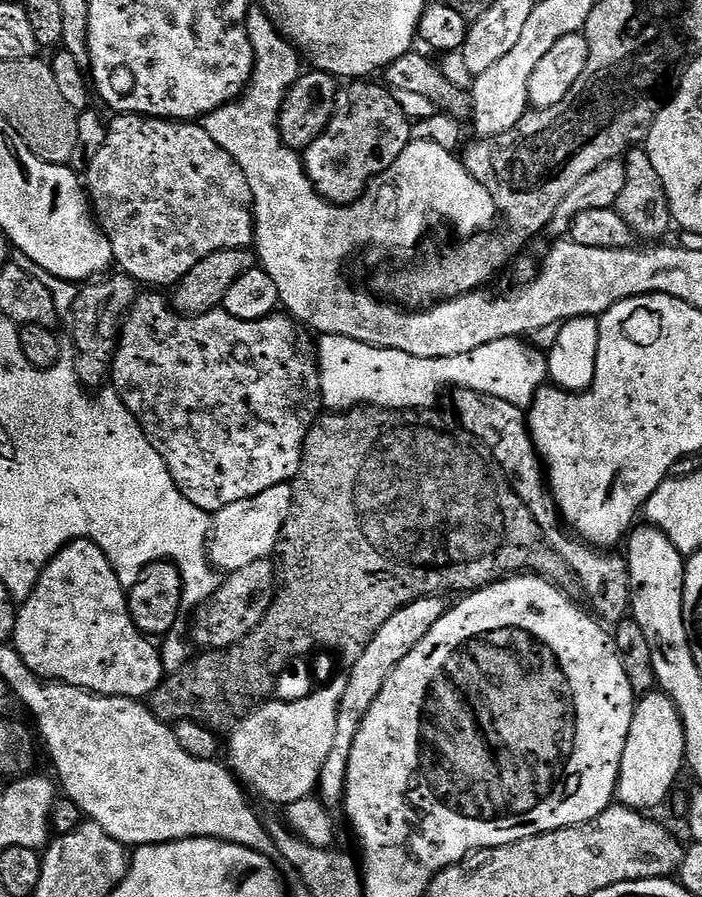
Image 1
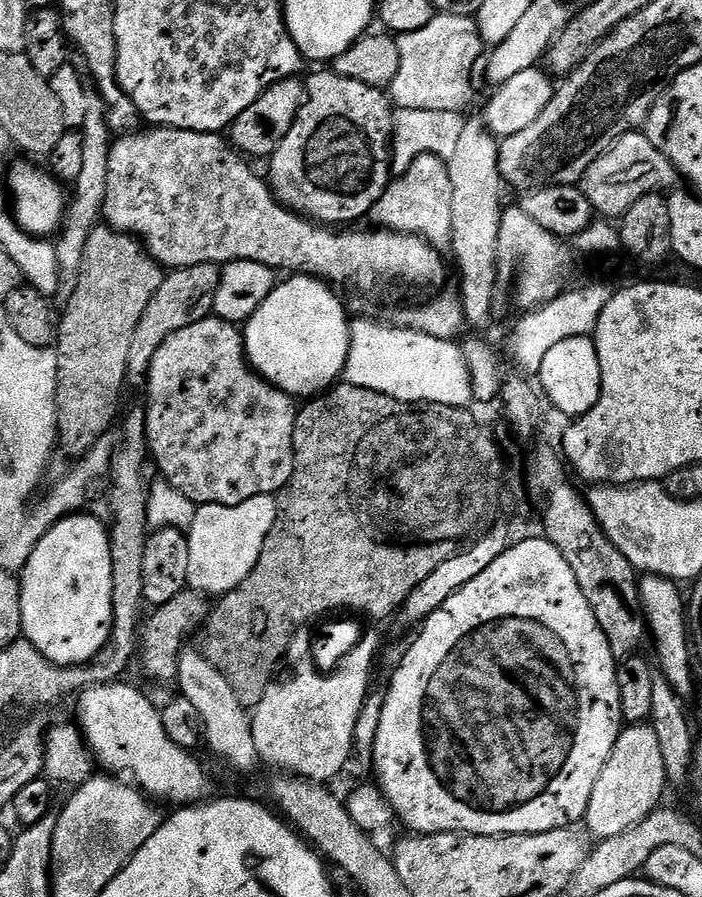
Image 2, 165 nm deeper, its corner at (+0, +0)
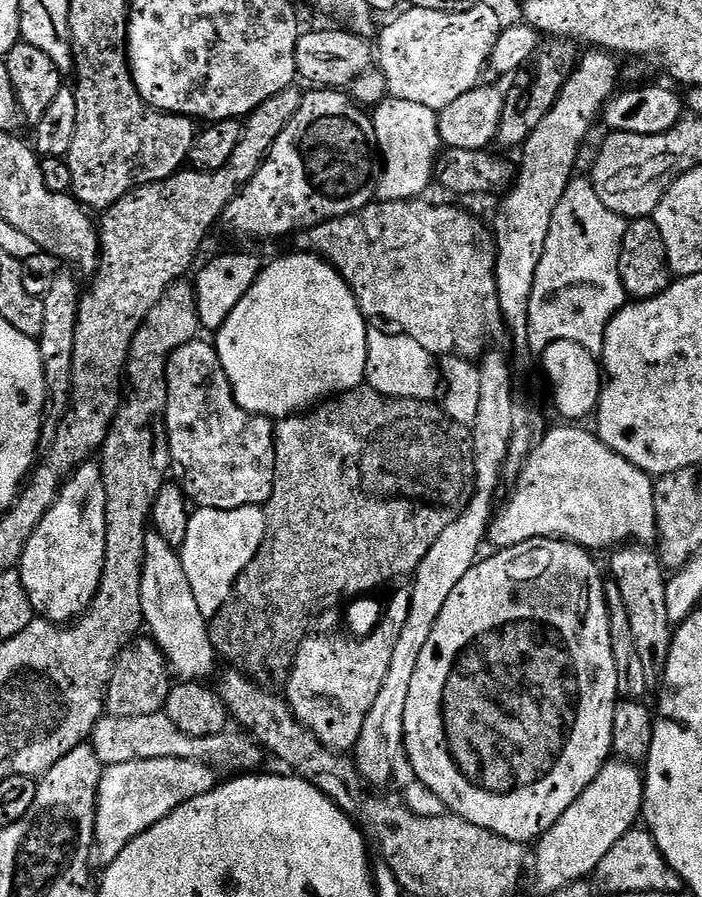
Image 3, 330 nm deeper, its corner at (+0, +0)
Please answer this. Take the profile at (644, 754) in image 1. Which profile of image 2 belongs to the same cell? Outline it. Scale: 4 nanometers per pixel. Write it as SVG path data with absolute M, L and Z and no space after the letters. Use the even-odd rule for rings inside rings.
M633 723L625 727L615 737L610 758L606 766L602 766L598 782L594 782L594 794L590 794L588 803L587 831L593 837L606 840L640 823L652 811L661 807L664 784L668 783L662 746L658 746L658 734L654 734L651 723Z

